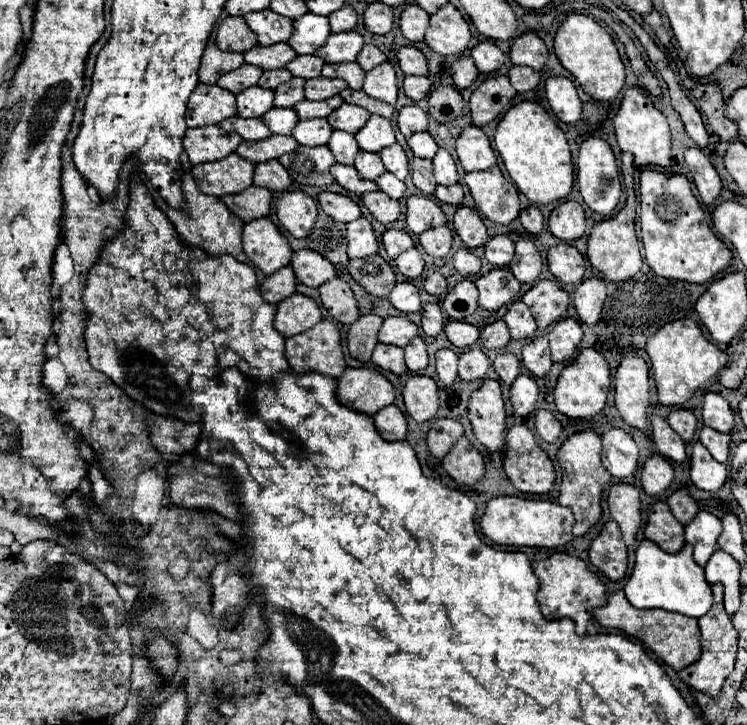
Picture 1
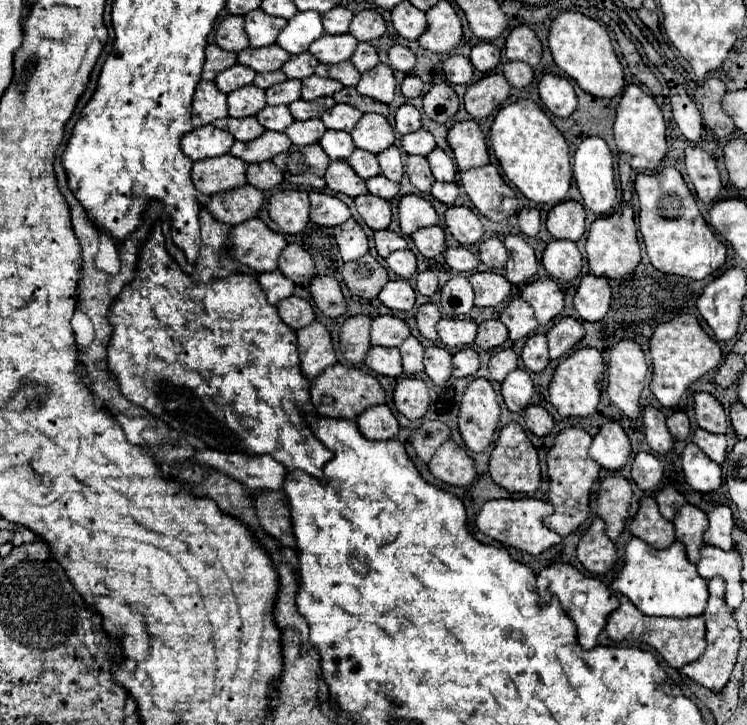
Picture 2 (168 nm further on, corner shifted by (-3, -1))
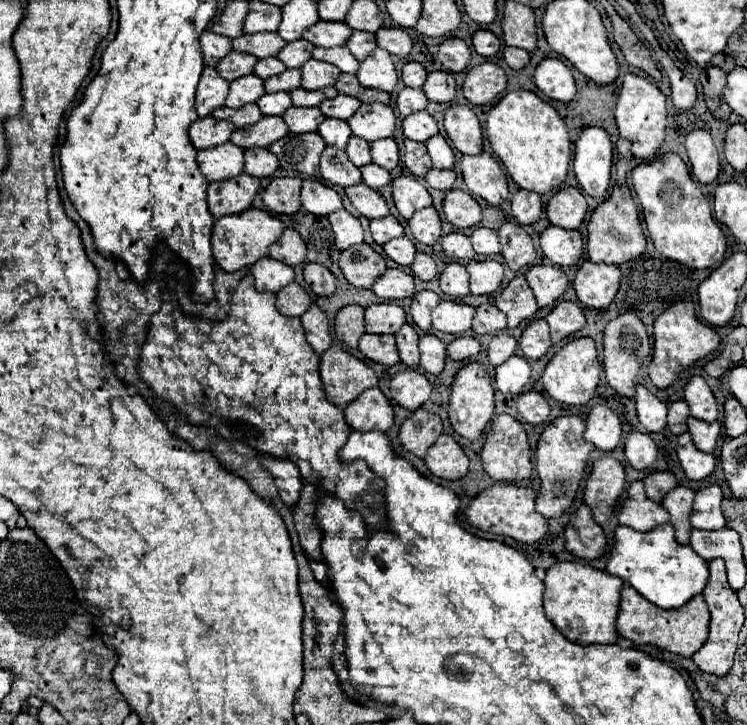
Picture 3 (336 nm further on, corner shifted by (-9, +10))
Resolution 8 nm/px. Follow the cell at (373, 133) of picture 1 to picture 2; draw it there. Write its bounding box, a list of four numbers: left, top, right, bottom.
[352,114,394,154]

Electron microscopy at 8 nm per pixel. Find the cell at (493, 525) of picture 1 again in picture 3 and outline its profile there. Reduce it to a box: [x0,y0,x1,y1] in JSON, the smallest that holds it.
[464,483,548,543]

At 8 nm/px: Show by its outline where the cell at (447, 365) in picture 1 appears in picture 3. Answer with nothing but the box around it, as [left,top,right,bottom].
[418,335,446,375]

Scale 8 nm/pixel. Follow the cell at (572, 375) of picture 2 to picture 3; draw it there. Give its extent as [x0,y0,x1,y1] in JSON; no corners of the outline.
[542,337,600,405]

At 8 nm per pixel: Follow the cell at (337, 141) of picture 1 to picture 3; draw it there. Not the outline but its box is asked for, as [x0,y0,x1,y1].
[318,119,352,149]

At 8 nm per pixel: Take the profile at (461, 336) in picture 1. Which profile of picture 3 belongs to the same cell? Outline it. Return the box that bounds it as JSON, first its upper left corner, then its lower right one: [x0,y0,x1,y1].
[432,301,474,335]

